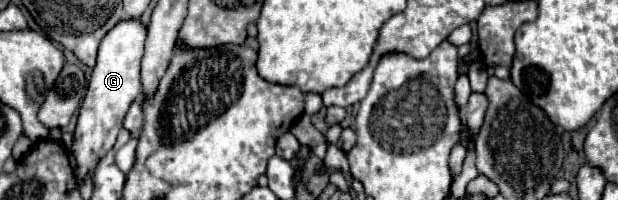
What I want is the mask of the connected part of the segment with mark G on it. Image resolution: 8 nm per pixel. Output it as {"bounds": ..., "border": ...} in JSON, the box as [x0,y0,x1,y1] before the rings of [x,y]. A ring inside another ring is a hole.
{"bounds":[70,19,146,181],"border":[[[126,19],[120,25],[114,25],[98,49],[98,63],[92,71],[86,97],[80,105],[78,125],[74,131],[74,143],[70,147],[70,161],[74,175],[82,181],[88,173],[94,171],[100,157],[104,157],[116,143],[116,135],[122,129],[124,115],[130,103],[140,95],[140,59],[144,53],[146,25],[140,19]]]}

